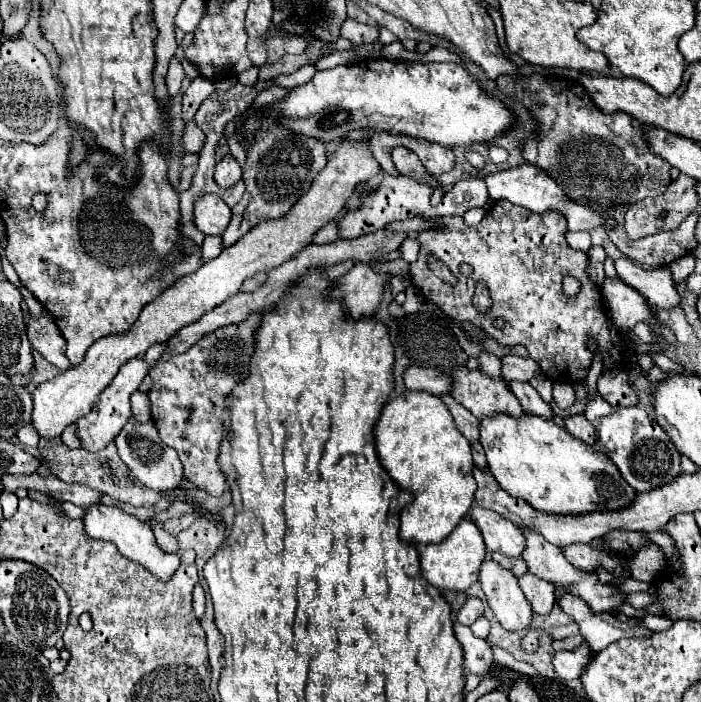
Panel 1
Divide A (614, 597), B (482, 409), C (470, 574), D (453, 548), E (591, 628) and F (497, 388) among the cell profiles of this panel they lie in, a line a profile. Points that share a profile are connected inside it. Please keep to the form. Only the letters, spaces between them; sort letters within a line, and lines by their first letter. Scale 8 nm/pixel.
A
B F
C D
E

